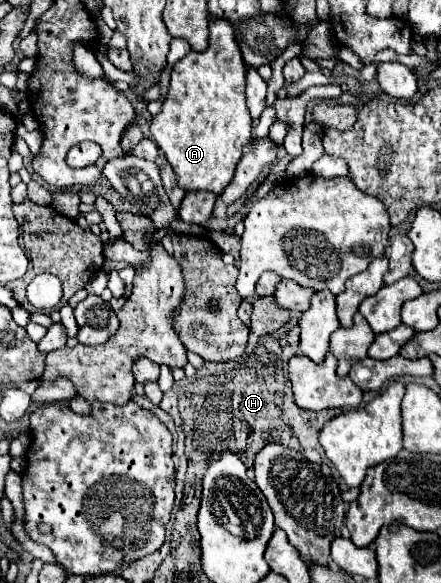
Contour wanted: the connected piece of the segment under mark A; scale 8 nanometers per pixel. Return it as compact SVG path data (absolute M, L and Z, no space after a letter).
M210 18L210 42L204 52L188 52L172 68L166 102L152 118L150 132L184 190L222 194L234 176L244 146L252 138L252 118L244 100L246 64L228 20Z

